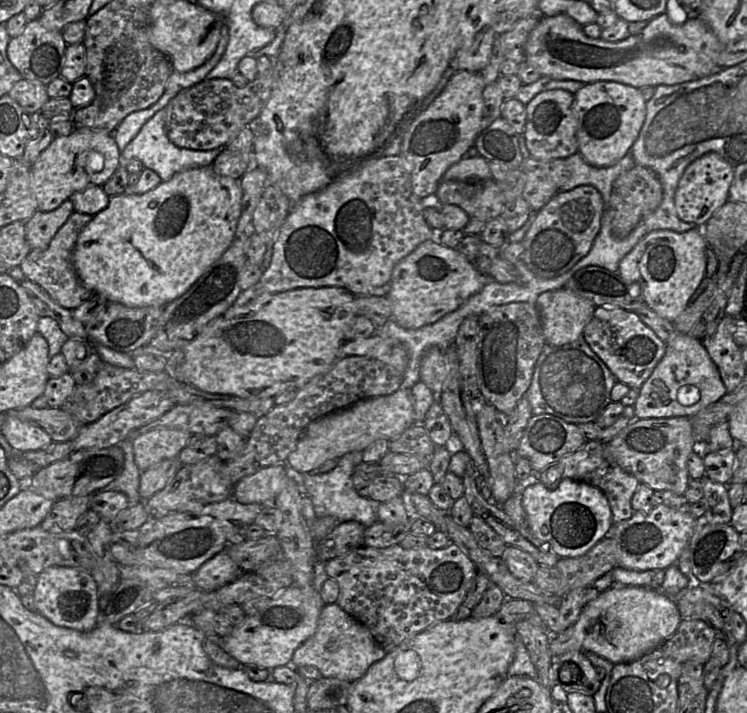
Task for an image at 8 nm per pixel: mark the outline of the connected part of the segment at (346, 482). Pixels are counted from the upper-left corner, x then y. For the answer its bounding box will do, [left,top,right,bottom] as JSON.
[301,452,378,528]

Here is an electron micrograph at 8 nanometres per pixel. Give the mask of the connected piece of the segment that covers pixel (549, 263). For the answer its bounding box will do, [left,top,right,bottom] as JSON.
[520,185,603,278]

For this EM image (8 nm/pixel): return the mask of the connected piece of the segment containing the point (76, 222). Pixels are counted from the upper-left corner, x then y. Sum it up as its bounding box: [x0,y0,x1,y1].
[19,211,93,310]

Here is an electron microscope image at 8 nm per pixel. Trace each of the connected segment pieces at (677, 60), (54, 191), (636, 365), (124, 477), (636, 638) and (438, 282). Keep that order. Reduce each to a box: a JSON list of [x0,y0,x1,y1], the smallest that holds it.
[[526,12,725,89],[30,129,120,211],[582,307,666,390],[101,441,142,504],[549,585,682,664],[386,241,483,329]]

